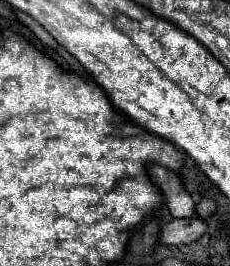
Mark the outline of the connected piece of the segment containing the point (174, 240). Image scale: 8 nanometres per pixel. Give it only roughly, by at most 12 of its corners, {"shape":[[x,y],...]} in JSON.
{"shape":[[201,217],[173,219],[161,227],[163,245],[201,239],[207,223]]}

